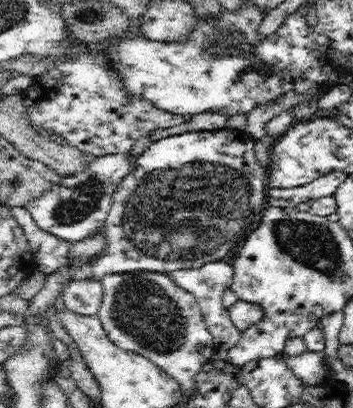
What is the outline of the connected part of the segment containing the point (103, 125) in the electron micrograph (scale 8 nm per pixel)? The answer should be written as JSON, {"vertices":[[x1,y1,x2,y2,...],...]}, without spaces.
{"vertices":[[94,55,56,64,50,71,34,78,28,91,21,94,30,113,32,125,44,126,46,130,62,136,66,142,93,154,94,157,127,154,137,138,155,128,171,127,184,121,182,115,164,113,149,102,126,93,119,78,104,68,101,61,94,59]]}

